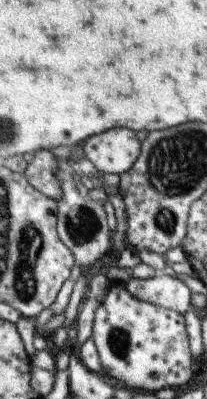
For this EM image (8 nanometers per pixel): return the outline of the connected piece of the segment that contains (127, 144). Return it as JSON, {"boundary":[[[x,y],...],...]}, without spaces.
{"boundary":[[[113,129],[89,136],[78,151],[99,172],[121,176],[133,169],[141,156],[142,143],[131,129]]]}

